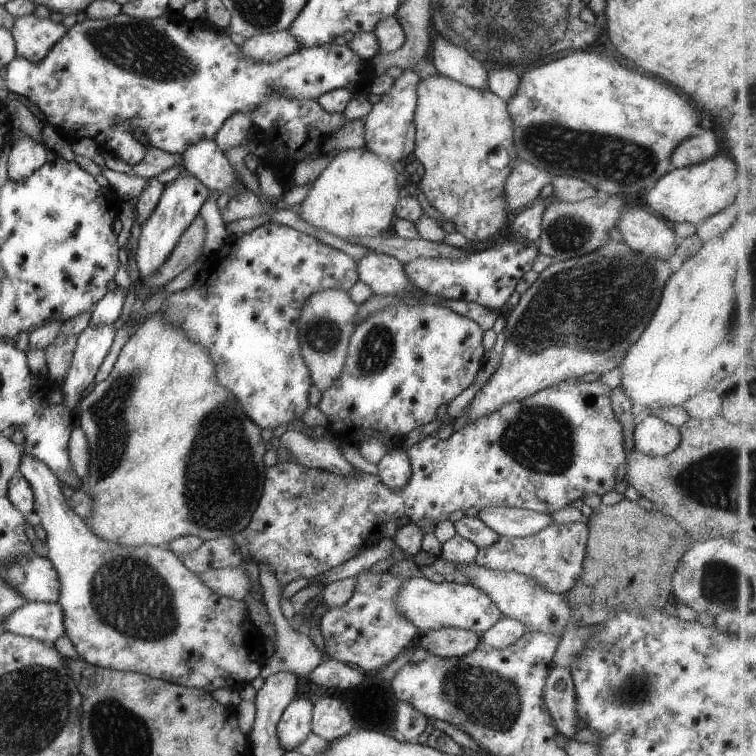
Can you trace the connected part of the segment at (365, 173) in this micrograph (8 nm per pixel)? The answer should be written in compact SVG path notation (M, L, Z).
M364 146L363 148L339 151L311 184L311 188L299 208L297 207L299 213L297 215L311 226L332 233L349 243L351 243L351 239L364 239L365 237L386 234L390 231L392 221L395 219L393 210L395 210L395 203L399 199L399 188L395 181L395 174L389 161L378 158Z

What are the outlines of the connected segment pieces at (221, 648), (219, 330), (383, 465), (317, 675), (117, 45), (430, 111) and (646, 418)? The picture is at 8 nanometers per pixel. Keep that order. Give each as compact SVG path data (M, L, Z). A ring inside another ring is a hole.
M23 452L17 471L29 483L33 491L34 519L45 531L45 544L48 548L46 558L49 559L49 562L53 565L59 579L59 596L56 602L59 603L63 611L64 635L69 638L75 652L77 652L81 659L98 667L133 671L134 673L141 673L142 675L147 675L154 679L161 679L168 683L206 690L208 693L217 690L217 688L235 686L235 684L244 686L259 674L258 669L264 661L262 655L264 637L262 637L255 625L249 620L248 611L243 600L238 601L229 597L220 597L218 594L215 594L215 592L210 591L209 588L201 582L199 575L189 572L189 569L183 566L179 558L165 546L121 546L120 544L100 539L99 536L94 535L93 532L91 532L90 526L72 510L66 507L66 500L61 494L61 488L59 487L57 477L40 460L34 459L30 454Z
M268 221L250 232L239 236L239 238L235 236L228 238L218 251L205 256L202 259L202 265L200 266L200 270L194 282L189 287L172 293L165 302L161 304L158 311L162 314L162 319L165 319L168 323L177 325L188 339L191 339L194 343L199 343L208 352L214 366L216 381L223 388L226 388L226 391L229 391L234 396L234 399L237 399L241 410L247 415L247 418L251 420L251 422L254 422L260 428L260 430L262 428L273 429L285 423L288 423L289 428L291 428L291 420L300 420L304 412L308 409L307 390L312 382L300 353L297 334L299 311L302 310L305 299L308 299L308 296L312 295L312 292L325 289L337 289L346 292L346 290L349 290L357 281L356 262L353 261L349 255L329 247L329 245L320 243L313 237L297 232L288 226Z
M396 446L397 452L393 454L385 453L375 464L378 468L378 477L382 483L393 491L397 491L410 479L410 460L406 455L406 450L401 446Z
M325 655L306 678L317 686L345 690L349 686L357 686L364 676L359 669L349 668L345 663L335 660L332 655Z
M120 12L117 16L108 19L99 20L85 18L82 22L76 22L69 30L66 30L65 34L57 40L40 61L29 62L29 60L21 57L13 57L10 62L6 64L5 86L11 95L24 100L29 107L40 115L45 123L53 125L53 128L56 128L65 138L73 141L81 137L89 137L95 140L102 153L107 152L113 154L119 160L120 165L126 168L141 162L141 159L144 157L149 147L165 151L172 155L175 153L180 155L190 143L201 139L213 139L219 127L233 113L243 113L249 116L252 110L257 108L261 99L270 93L277 93L292 99L307 100L316 99L320 94L333 89L346 88L354 96L358 94L364 84L369 84L374 78L369 62L359 58L347 46L347 43L341 45L323 43L316 47L301 47L275 62L263 62L246 57L240 51L239 46L235 45L229 39L225 30L221 30L221 32L219 32L220 35L218 35L213 29L210 29L210 24L211 22L207 19L188 21L178 14L163 14L152 19L136 19ZM135 126L137 126L145 136L145 142L133 138L133 134L131 133Z
M435 73L433 75L427 75L426 78L419 79L417 86L415 87L416 92L416 103L414 108L414 117L413 117L413 126L414 126L414 151L412 152L411 160L414 163L414 171L412 173L412 180L416 185L416 188L419 189L419 192L423 194L426 202L429 206L433 206L435 210L442 216L443 221L449 220L455 226L455 232L462 234L468 241L471 240L486 240L486 238L492 238L497 241L501 236L506 233L505 223L506 217L504 210L504 200L502 197L502 190L504 187L504 182L506 176L513 170L513 167L521 160L516 156L516 152L512 143L512 120L510 119L509 113L506 109L506 102L501 100L498 96L495 96L491 91L474 89L456 80L450 79L445 75L440 75ZM503 148L509 157L509 162L507 166L501 169L492 168L487 163L487 154Z
M644 414L640 420L635 421L635 426L632 432L633 435L633 450L638 453L647 455L648 457L662 457L669 454L680 441L680 432L677 427L669 425L659 417L651 414Z

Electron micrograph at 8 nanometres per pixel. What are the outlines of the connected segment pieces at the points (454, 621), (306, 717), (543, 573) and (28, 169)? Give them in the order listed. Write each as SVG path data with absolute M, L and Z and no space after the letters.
M424 575L410 578L400 587L395 597L398 611L410 620L422 633L441 627L470 630L481 636L502 615L495 603L484 592L473 585L462 585L454 581L435 584Z
M294 698L283 709L276 724L276 737L284 752L294 748L310 733L312 703L309 699Z
M551 522L544 529L539 529L529 536L517 538L498 536L492 545L476 550L474 563L492 571L513 571L530 576L545 590L563 594L577 582L581 574L587 535L588 528L585 523Z
M19 134L10 146L7 159L7 176L12 181L27 178L37 167L40 167L48 158L47 148L32 138Z

